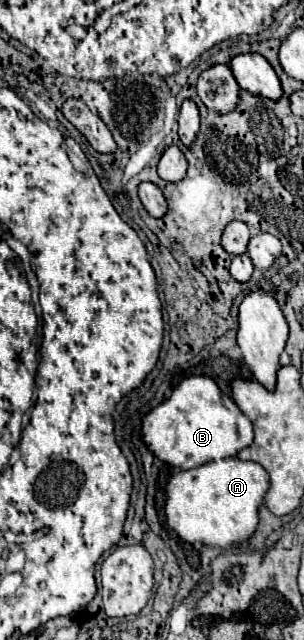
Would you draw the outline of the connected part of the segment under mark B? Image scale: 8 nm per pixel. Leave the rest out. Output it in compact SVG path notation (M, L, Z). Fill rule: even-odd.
M192 375L184 379L170 399L144 417L142 433L148 449L160 461L184 471L208 461L236 457L254 441L250 419L246 419L232 397L222 393L222 389L206 375Z

